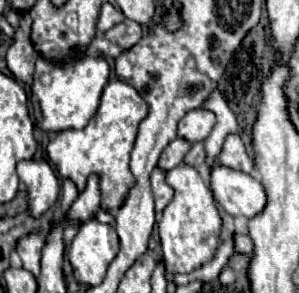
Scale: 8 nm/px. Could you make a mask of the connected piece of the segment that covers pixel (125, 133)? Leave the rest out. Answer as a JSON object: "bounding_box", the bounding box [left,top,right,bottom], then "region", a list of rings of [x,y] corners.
{"bounding_box":[46,80,148,212],"region":[[[124,80],[108,82],[98,112],[92,116],[86,128],[82,130],[64,130],[54,140],[50,140],[46,152],[50,164],[62,176],[62,180],[72,180],[76,188],[82,192],[86,188],[86,180],[90,174],[100,176],[100,210],[102,212],[116,212],[128,198],[128,192],[134,186],[134,176],[130,172],[130,152],[134,148],[136,132],[140,120],[148,114],[148,104],[140,94]]]}

